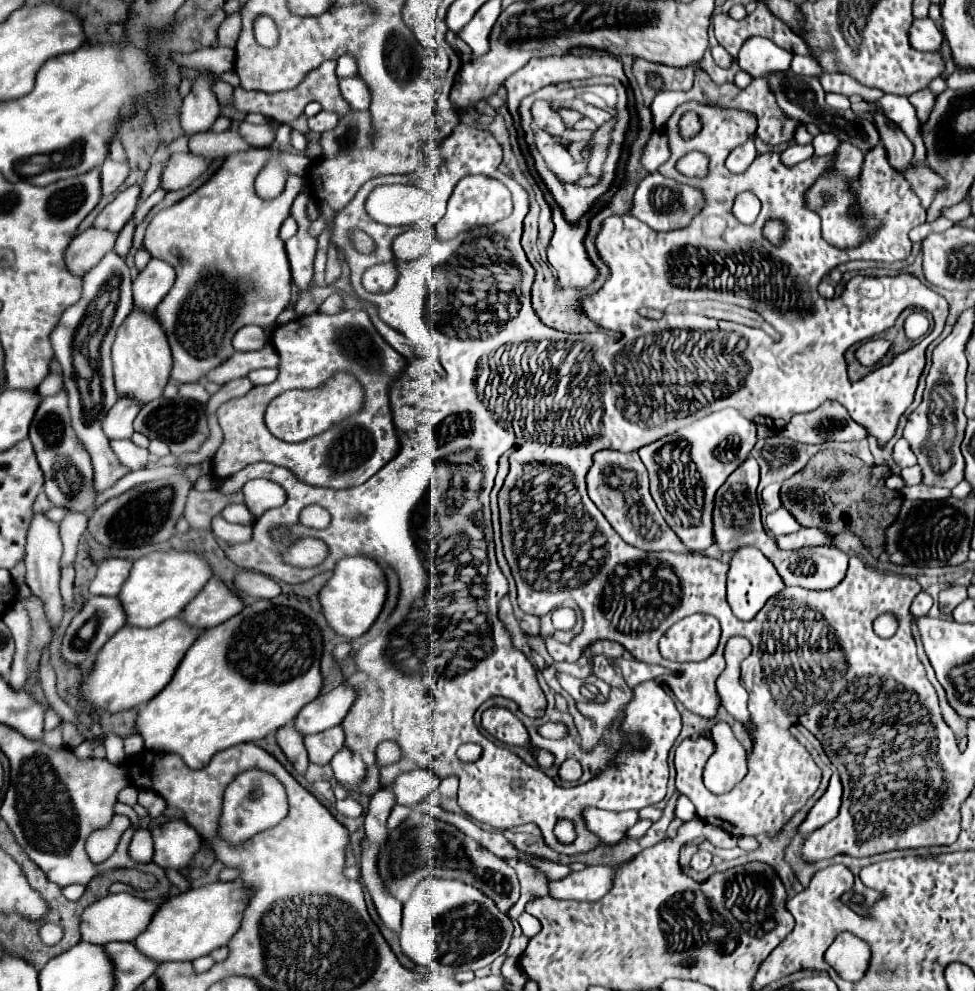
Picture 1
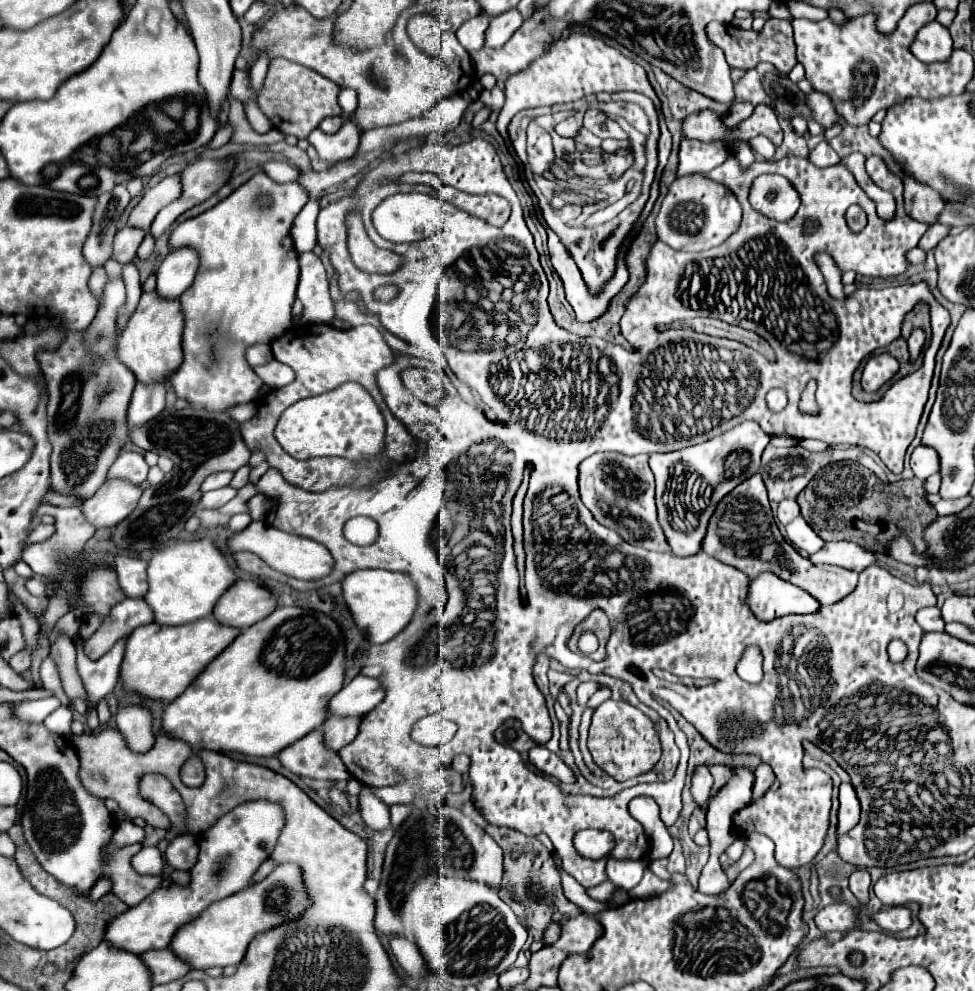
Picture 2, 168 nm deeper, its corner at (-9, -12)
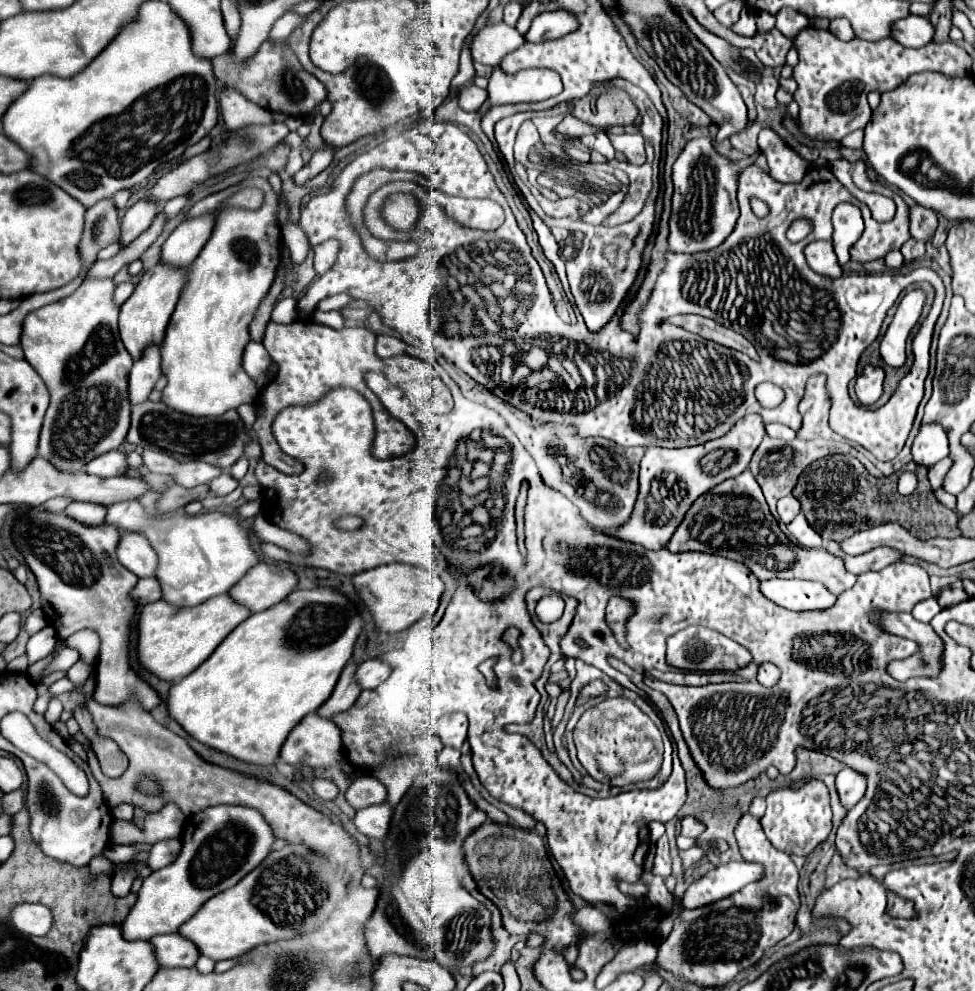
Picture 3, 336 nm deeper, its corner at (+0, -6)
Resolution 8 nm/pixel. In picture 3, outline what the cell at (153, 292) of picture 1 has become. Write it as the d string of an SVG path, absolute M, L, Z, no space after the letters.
M213 216L181 222L161 248L161 264L171 268L189 266L211 236Z

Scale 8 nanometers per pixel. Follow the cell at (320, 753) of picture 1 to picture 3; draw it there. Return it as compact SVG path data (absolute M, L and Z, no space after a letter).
M347 664L341 672L341 678L331 694L331 698L317 710L317 714L321 718L331 720L335 714L347 712L359 698L361 690L357 688L357 684L353 684L353 668L357 668L357 664Z

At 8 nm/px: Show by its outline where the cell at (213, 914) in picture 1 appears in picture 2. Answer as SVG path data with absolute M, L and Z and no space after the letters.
M286 862L276 866L276 870L262 882L250 884L238 894L232 894L208 906L204 914L200 914L200 918L184 924L174 934L170 948L174 948L174 952L184 958L192 968L210 968L212 964L220 964L220 968L224 968L230 964L238 964L244 958L246 948L254 936L262 934L262 930L282 926L282 922L302 918L308 908L310 898L302 882L302 870Z

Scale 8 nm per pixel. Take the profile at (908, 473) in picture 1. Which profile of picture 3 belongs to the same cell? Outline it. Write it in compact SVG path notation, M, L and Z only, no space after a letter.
M943 458L943 460L935 462L933 466L929 466L929 474L927 476L929 476L929 484L931 484L933 490L941 488L941 480L945 478L945 472L949 470L949 466L951 466L949 458Z

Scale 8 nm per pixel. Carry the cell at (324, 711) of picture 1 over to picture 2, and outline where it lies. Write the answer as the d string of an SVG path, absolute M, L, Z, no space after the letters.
M358 674L350 684L346 684L328 706L328 714L338 716L364 716L376 704L384 700L384 686L370 676Z

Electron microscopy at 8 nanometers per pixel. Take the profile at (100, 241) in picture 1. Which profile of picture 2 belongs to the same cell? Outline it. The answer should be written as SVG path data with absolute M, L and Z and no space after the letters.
M132 226L122 228L122 230L116 234L112 258L116 258L116 260L122 262L122 264L132 262L132 260L136 258L136 250L138 250L138 246L142 244L144 236L146 236L146 230L142 230L142 228L132 228Z

